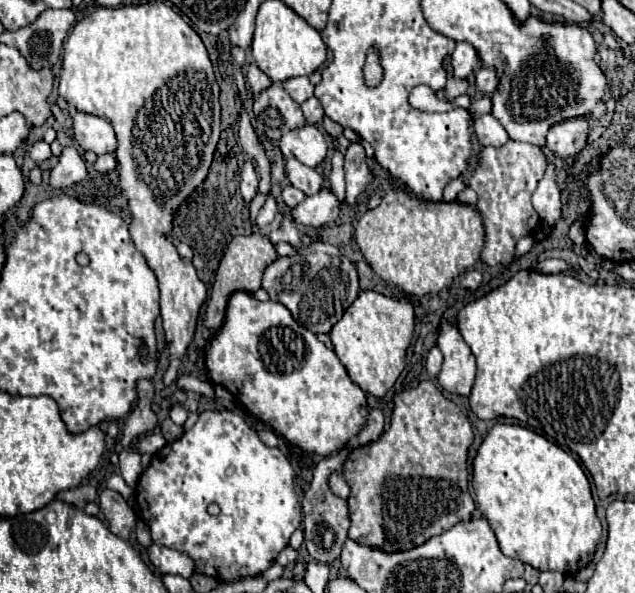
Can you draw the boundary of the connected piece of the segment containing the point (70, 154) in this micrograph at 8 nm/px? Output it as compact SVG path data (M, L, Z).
M69 145L63 149L59 163L51 169L51 187L69 187L79 183L81 179L87 177L87 165L85 159L79 155L79 151Z

